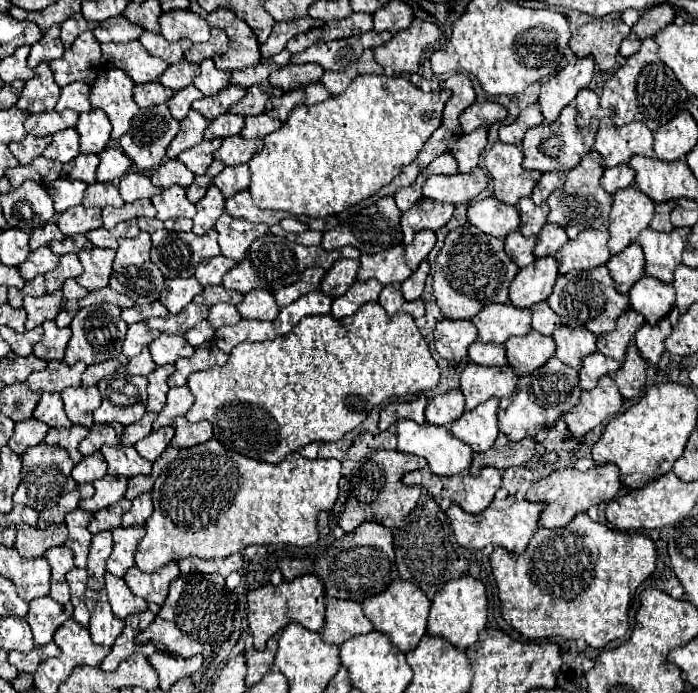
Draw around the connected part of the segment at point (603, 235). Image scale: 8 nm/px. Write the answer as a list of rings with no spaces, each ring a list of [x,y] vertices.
[[[586,229],[578,239],[568,241],[558,253],[560,275],[572,269],[592,269],[604,265],[610,259],[608,251],[608,231],[604,229]]]

